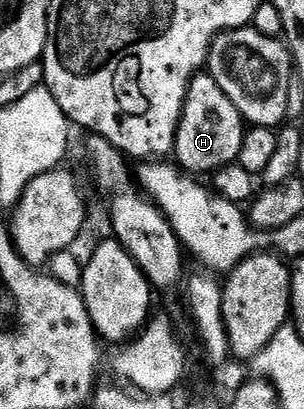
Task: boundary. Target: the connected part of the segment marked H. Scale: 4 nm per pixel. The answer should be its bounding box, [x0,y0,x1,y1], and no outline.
[173,74,247,176]

